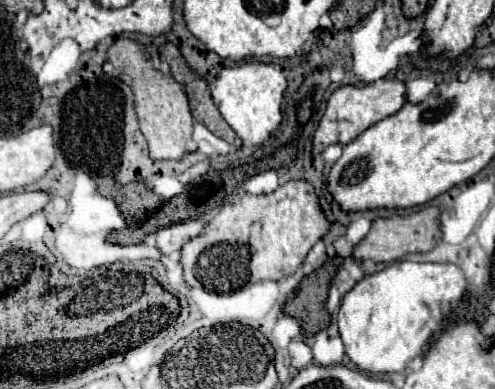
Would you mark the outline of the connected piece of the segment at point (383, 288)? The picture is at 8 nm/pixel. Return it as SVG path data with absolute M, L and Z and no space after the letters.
M398 260L376 274L368 274L342 298L338 328L350 360L366 372L402 372L408 362L422 354L452 308L460 302L466 280L456 264Z

